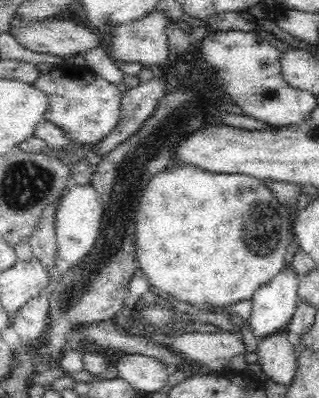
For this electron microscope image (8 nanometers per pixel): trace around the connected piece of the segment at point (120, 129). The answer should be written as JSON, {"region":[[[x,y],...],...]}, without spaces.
{"region":[[[154,76],[150,80],[140,82],[135,88],[123,92],[119,123],[94,146],[93,153],[104,157],[118,144],[132,137],[143,121],[152,115],[152,111],[156,109],[156,103],[162,99],[162,94],[166,91],[166,86],[166,77]]]}

